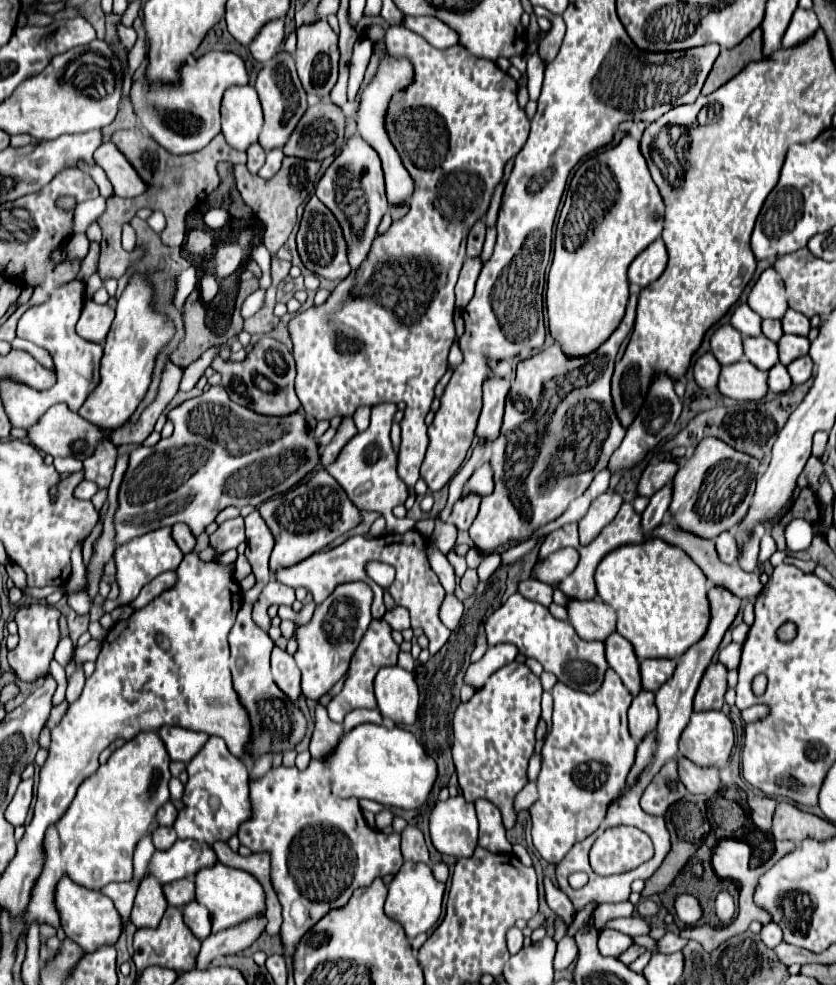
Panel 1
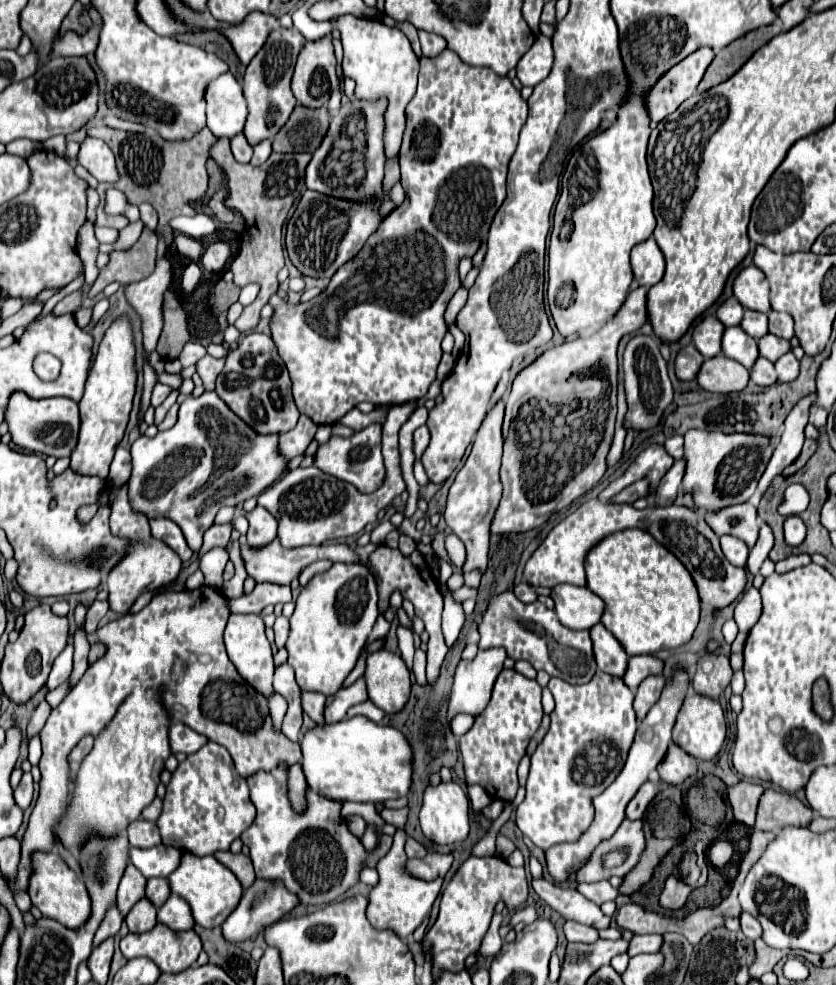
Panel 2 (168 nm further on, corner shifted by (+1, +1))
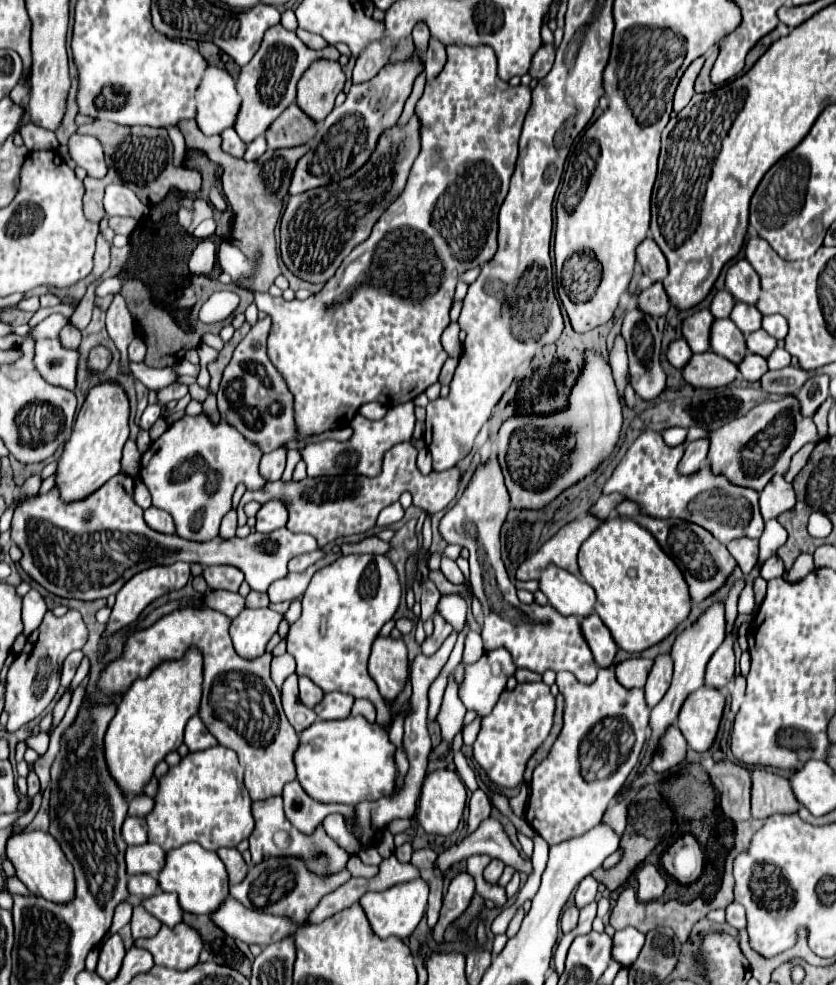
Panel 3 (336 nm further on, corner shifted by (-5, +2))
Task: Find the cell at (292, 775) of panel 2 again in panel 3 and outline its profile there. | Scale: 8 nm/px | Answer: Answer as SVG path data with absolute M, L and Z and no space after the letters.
M290 781L284 787L282 797L284 797L284 813L286 813L288 821L302 833L312 833L316 829L316 825L322 823L322 819L330 813L340 813L347 821L355 815L354 807L324 805L324 803L314 801L310 795L304 793L304 789L298 781Z

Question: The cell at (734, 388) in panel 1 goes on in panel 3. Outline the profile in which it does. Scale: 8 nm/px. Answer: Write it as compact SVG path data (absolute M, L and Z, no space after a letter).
M706 351L702 355L694 355L690 363L684 367L684 379L694 387L718 389L730 385L738 377L738 365L730 363L726 357L716 355L714 351Z

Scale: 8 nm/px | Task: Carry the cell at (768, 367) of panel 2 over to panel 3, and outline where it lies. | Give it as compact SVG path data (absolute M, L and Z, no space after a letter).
M746 353L746 359L738 367L746 381L760 381L762 375L768 371L768 361L762 355Z

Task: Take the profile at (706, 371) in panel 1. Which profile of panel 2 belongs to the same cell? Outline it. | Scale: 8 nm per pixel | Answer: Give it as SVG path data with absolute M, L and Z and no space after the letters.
M692 344L684 346L684 348L676 354L676 360L674 360L676 376L678 376L680 380L694 380L694 376L698 374L702 362L704 362L704 358L700 356L700 352L698 352Z

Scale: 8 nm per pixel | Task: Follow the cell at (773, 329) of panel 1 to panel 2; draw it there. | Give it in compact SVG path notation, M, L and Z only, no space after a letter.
M744 310L744 318L740 322L740 328L746 334L752 334L754 338L762 338L768 332L768 318L766 318L766 314Z

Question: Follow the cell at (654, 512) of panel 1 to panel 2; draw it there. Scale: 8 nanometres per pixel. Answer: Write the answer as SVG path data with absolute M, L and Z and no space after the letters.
M684 458L682 460L676 460L674 466L662 478L662 484L658 486L656 504L670 506L672 500L676 500L678 490L680 490L680 484L682 484L682 476L684 476Z

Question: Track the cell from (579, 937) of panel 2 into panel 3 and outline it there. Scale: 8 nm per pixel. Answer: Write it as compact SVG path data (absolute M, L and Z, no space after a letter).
M568 907L568 909L562 913L560 929L562 929L564 933L568 933L568 931L572 931L576 925L578 925L578 907Z

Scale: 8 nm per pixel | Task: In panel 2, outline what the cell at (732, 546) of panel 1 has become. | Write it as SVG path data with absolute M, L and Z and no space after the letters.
M722 536L720 538L720 546L722 546L722 552L728 558L728 562L732 562L734 566L740 566L740 568L746 566L748 546L742 540L732 538L732 536Z

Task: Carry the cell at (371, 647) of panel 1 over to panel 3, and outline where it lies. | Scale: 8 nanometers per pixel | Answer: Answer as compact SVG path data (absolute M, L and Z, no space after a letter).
M334 691L334 693L326 693L314 711L320 719L342 719L350 715L352 703L354 703L354 697Z

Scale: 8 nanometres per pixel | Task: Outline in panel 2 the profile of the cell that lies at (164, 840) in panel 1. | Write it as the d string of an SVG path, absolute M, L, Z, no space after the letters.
M136 820L128 826L128 840L130 840L130 846L136 846L136 848L152 848L160 844L160 834L156 830L156 824L148 820Z

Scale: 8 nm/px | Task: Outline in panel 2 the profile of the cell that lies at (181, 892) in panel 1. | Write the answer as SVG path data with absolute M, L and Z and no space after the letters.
M148 878L144 896L148 900L152 900L154 906L164 904L164 900L168 898L168 894L170 894L170 888L168 888L168 880L166 878Z

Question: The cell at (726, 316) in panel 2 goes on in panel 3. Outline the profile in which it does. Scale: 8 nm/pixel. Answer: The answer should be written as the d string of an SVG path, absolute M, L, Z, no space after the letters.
M724 289L724 291L718 291L718 293L714 295L712 305L710 305L710 311L712 311L712 315L714 315L716 319L724 319L724 317L730 317L734 305L736 305L734 297L730 295L730 291Z

